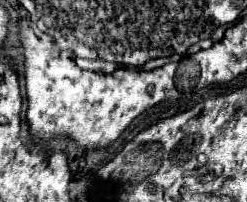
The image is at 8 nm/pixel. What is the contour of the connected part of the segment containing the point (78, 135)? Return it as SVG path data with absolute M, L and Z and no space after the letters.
M20 30L20 44L28 90L26 120L34 142L66 136L84 150L108 148L144 110L158 102L178 99L174 84L178 64L166 64L164 68L154 68L150 72L116 70L114 74L104 76L100 72L80 70L72 58L62 58L60 50L50 42L50 38L46 38L46 34Z

